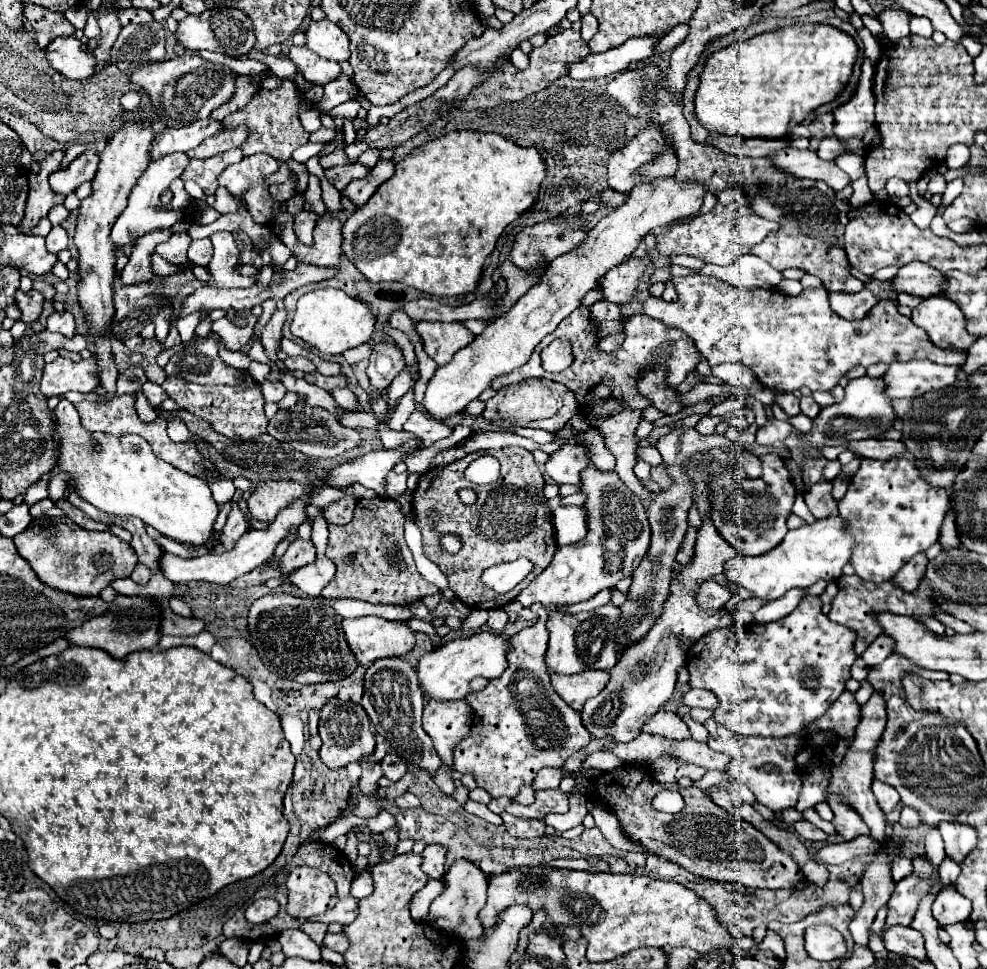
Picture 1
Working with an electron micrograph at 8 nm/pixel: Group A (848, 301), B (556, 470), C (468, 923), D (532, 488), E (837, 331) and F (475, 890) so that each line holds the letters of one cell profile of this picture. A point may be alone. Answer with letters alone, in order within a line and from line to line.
A
B
C F
D
E

